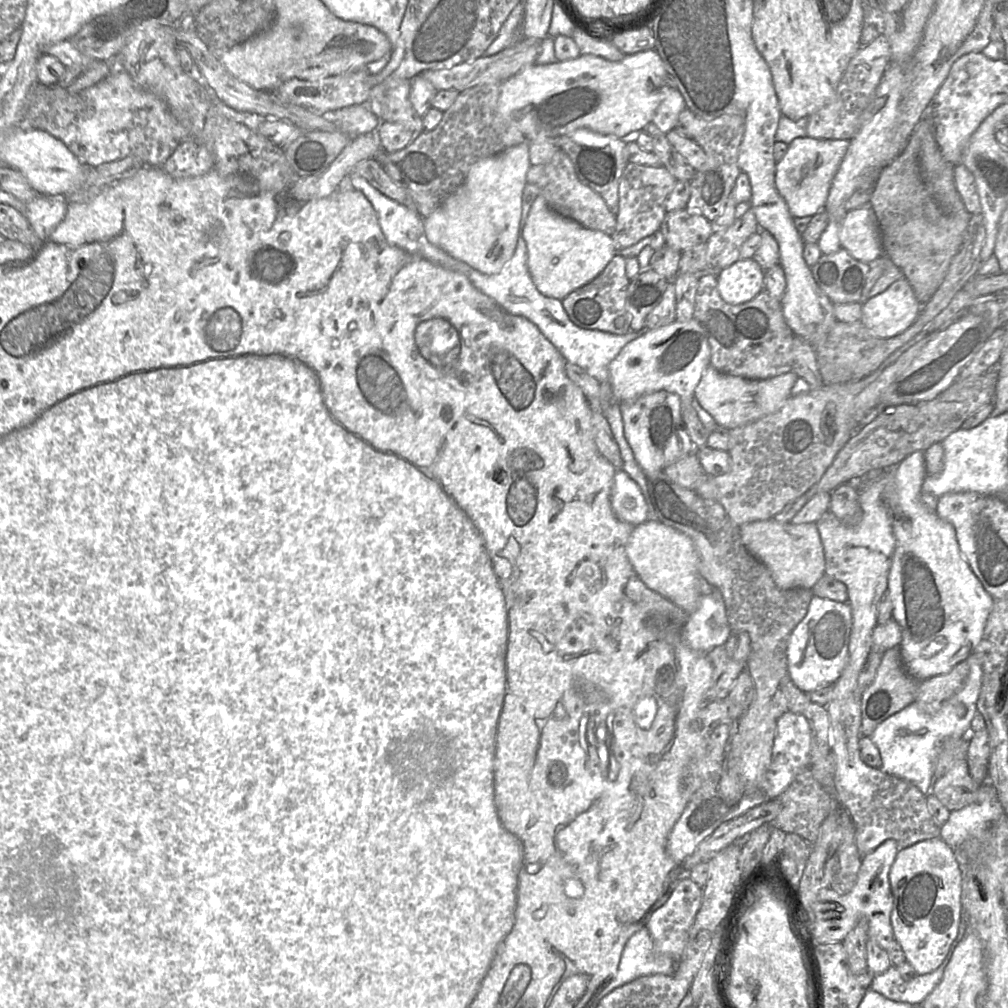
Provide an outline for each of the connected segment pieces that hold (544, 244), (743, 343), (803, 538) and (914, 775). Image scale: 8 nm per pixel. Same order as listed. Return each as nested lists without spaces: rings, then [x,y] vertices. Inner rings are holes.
[[[541,194],[529,210],[522,237],[527,247],[527,265],[534,285],[542,295],[560,301],[596,278],[617,254],[611,236],[555,212]]]
[[[704,274],[698,282],[693,319],[706,332],[711,350],[710,365],[719,372],[750,380],[764,380],[792,371],[792,347],[796,336],[785,321],[780,301],[771,297],[765,289],[750,301],[731,305],[721,298],[716,275]]]
[[[775,519],[759,520],[740,527],[744,546],[766,565],[780,589],[812,589],[825,575],[825,558],[821,538],[814,523],[780,523]]]
[[[970,663],[969,673],[962,688],[950,699],[946,700],[936,713],[925,713],[916,703],[913,703],[880,723],[869,737],[879,750],[882,760],[880,769],[887,774],[912,783],[925,796],[932,793],[934,764],[940,743],[950,737],[968,737],[970,735],[971,721],[974,715],[978,712],[977,701],[982,686],[982,677],[983,669],[981,665],[978,663]],[[959,704],[964,704],[966,707],[966,715],[964,717],[958,717],[956,715],[956,708]]]

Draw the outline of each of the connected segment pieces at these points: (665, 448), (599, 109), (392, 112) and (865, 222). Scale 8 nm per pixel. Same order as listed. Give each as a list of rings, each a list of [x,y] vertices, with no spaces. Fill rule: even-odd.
[[[667,391],[645,394],[633,401],[621,403],[620,411],[625,438],[646,476],[663,471],[694,451],[694,445],[681,416],[681,400],[677,394]]]
[[[655,49],[625,55],[617,62],[582,54],[577,58],[549,64],[531,64],[508,78],[501,86],[497,114],[507,126],[515,127],[527,141],[536,138],[555,138],[571,135],[579,129],[623,138],[633,131],[641,131],[652,122],[661,103],[661,89],[668,84],[668,74]]]
[[[403,81],[386,90],[381,104],[381,121],[400,123],[415,135],[422,133],[421,117],[415,112],[409,95],[411,81]]]
[[[862,206],[844,215],[839,239],[842,248],[861,262],[872,263],[883,255],[878,221],[870,206]]]

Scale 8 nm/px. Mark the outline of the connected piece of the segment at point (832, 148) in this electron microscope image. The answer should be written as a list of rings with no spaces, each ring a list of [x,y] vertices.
[[[799,137],[776,163],[775,186],[794,218],[814,216],[824,211],[832,180],[846,154],[850,140]]]

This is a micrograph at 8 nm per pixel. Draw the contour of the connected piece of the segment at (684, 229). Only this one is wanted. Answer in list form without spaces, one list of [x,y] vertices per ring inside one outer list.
[[[681,209],[666,212],[659,230],[664,235],[665,244],[682,253],[697,244],[707,243],[709,237],[715,231],[715,226],[713,222],[710,222],[704,216]]]

